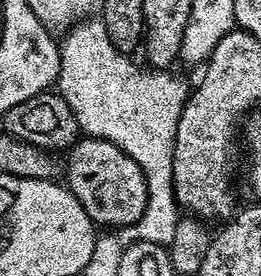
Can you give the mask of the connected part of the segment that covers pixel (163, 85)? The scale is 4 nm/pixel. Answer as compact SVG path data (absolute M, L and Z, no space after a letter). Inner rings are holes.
M89 18L76 25L64 37L61 49L61 69L57 71L56 91L65 99L67 106L77 119L77 127L85 136L94 136L97 140L110 140L119 150L126 152L141 167L145 175L145 185L149 191L149 205L144 217L135 225L136 235L153 244L168 245L173 237L173 228L179 219L177 197L173 195L173 162L177 144L177 123L182 123L187 108L187 87L169 70L146 70L136 68L126 53L111 46L107 30L100 18Z

